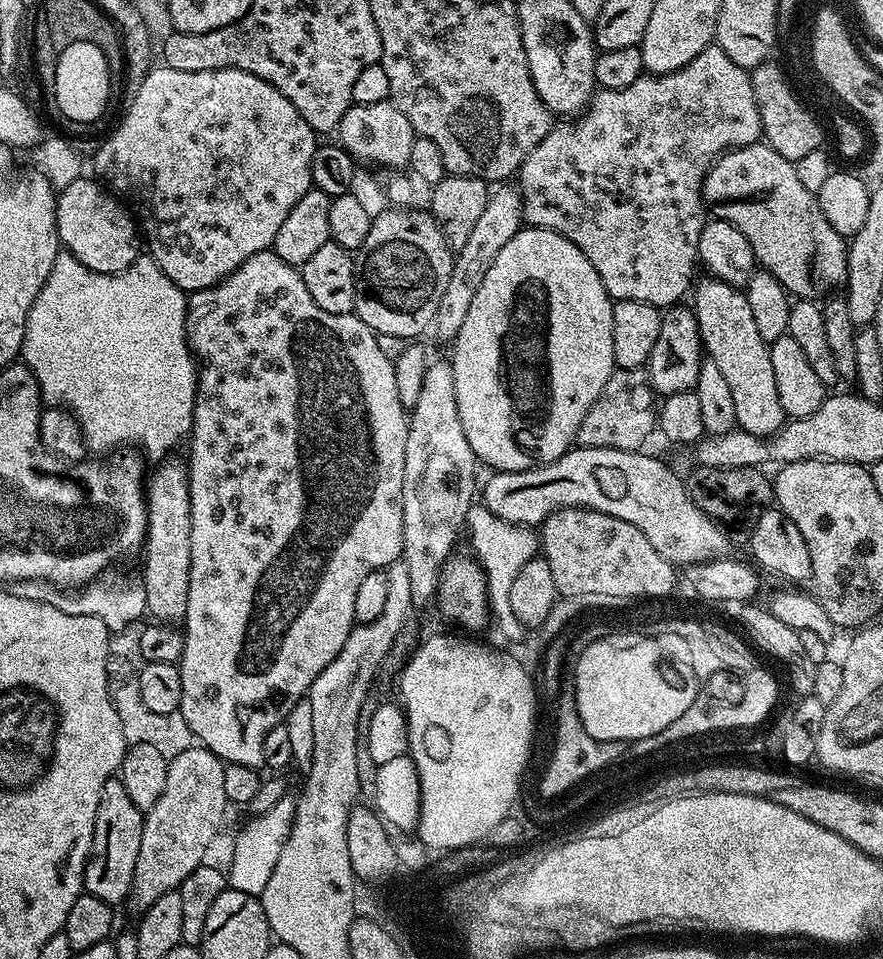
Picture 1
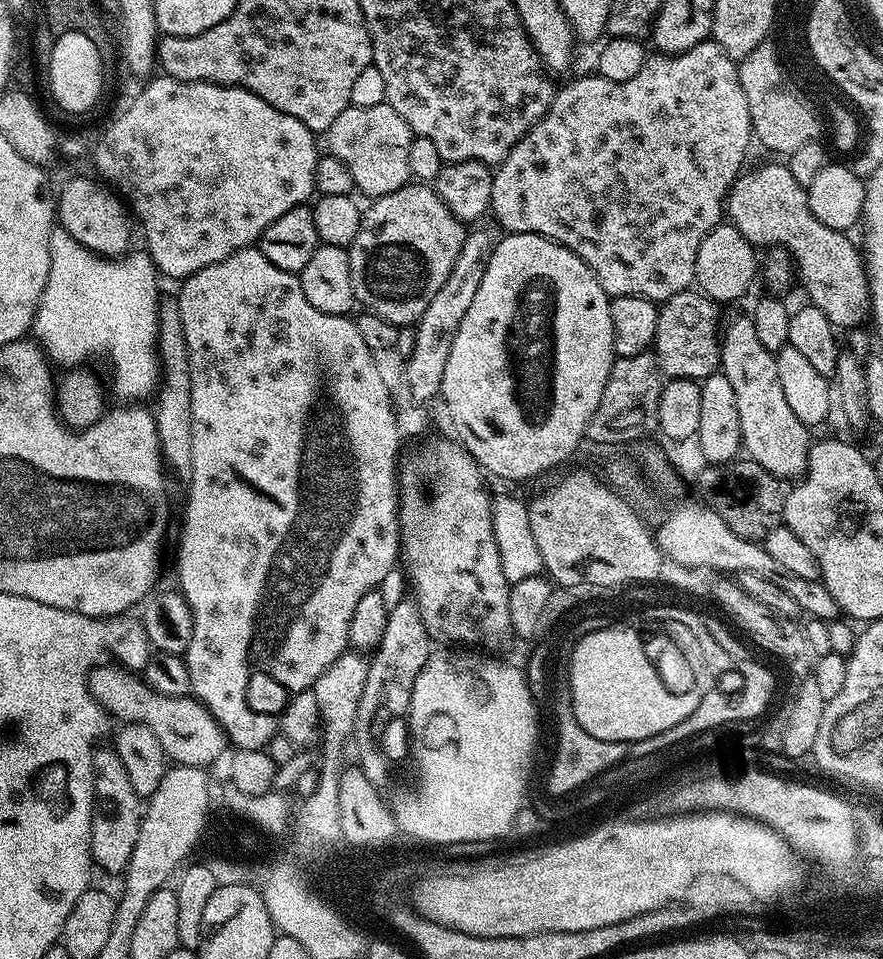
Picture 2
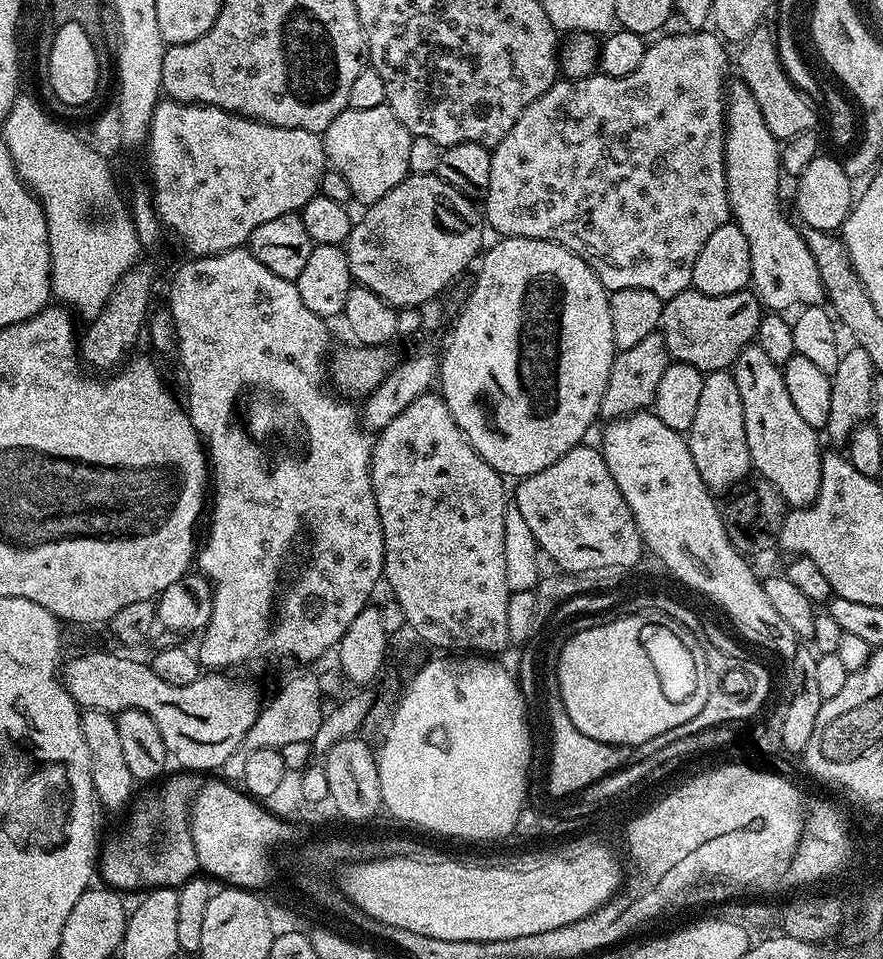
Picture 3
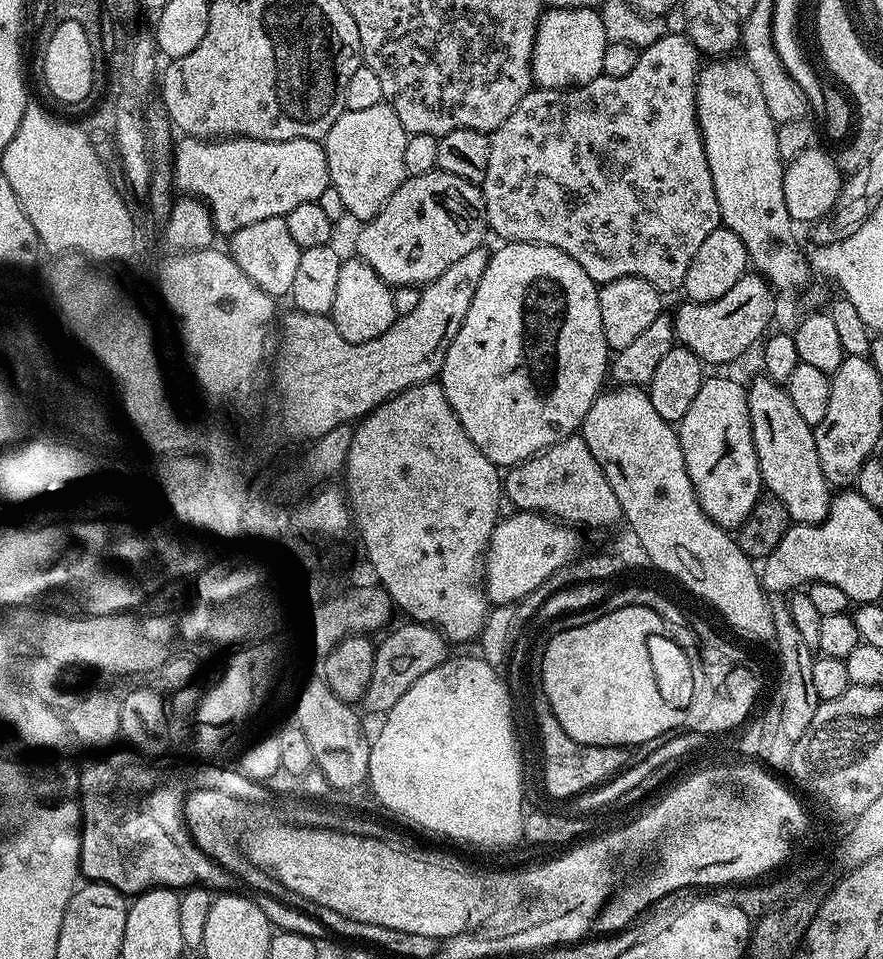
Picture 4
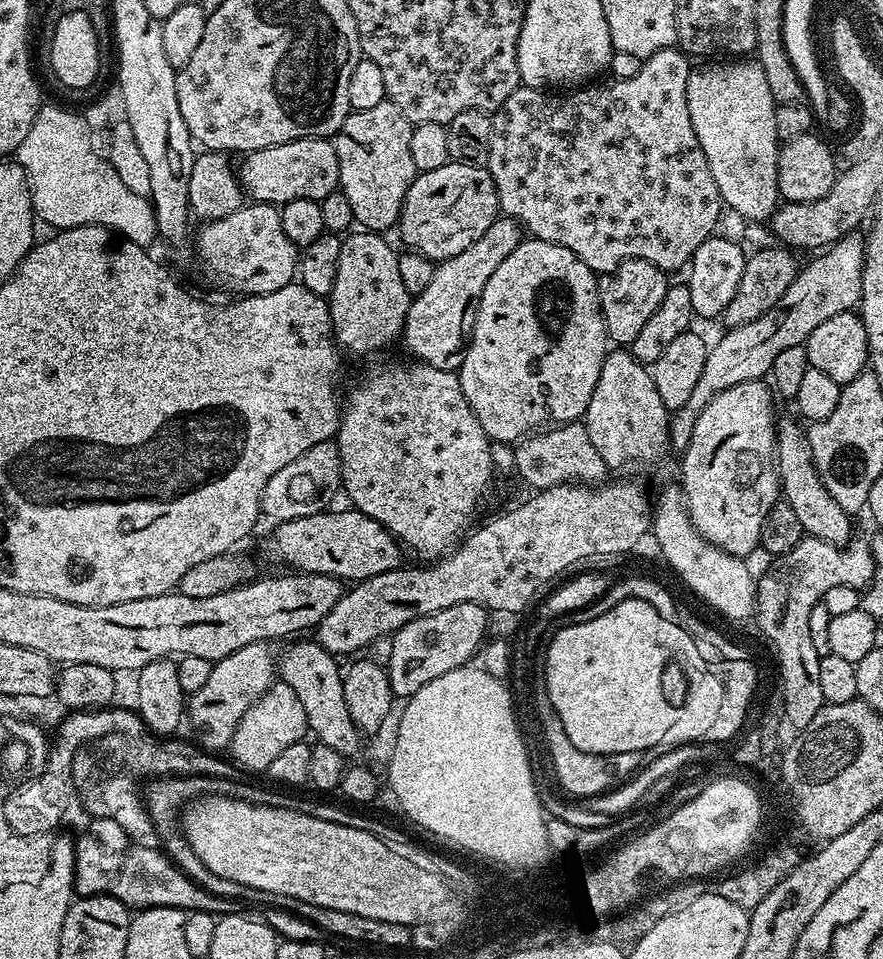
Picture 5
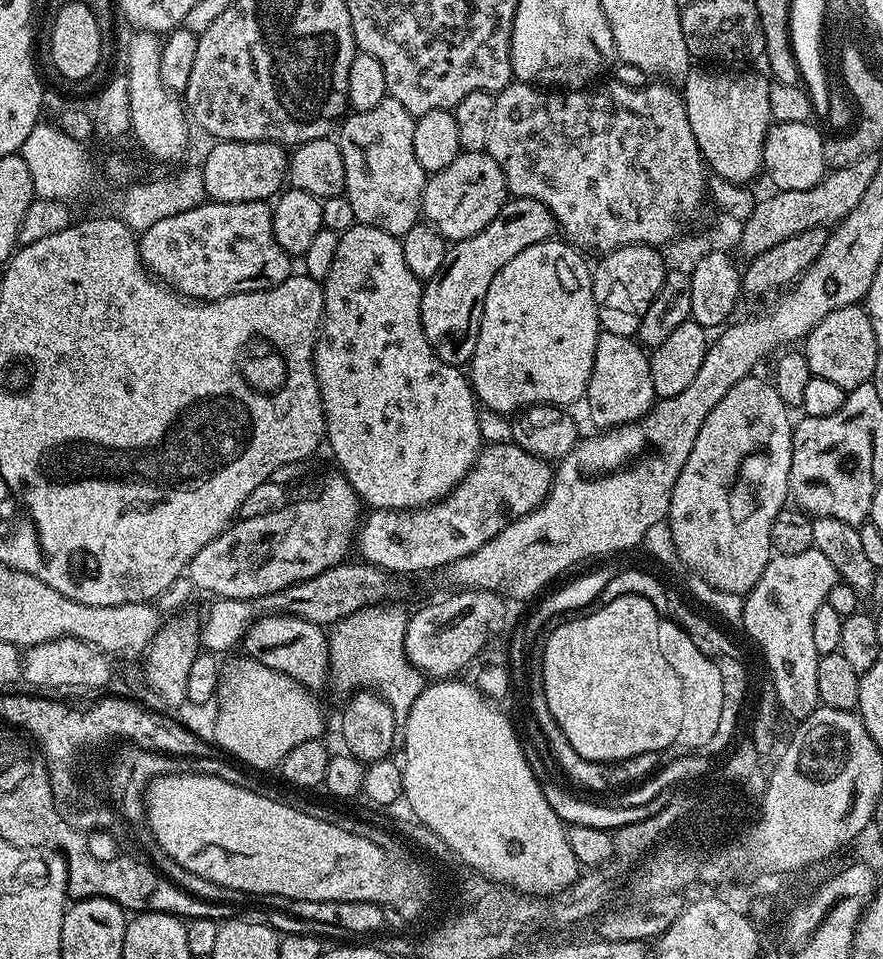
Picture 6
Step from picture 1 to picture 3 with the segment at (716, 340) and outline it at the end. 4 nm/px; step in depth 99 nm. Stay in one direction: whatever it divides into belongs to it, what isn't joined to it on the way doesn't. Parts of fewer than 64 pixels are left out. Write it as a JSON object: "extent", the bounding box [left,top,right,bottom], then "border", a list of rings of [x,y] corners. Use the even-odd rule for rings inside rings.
{"extent":[731,343,822,509],"border":[[[756,343],[745,346],[738,354],[736,363],[731,369],[734,382],[738,382],[738,394],[742,394],[742,414],[746,422],[746,446],[750,450],[752,468],[763,479],[768,480],[782,494],[785,505],[789,509],[806,508],[818,498],[818,490],[822,482],[822,466],[820,457],[822,447],[817,429],[806,426],[806,421],[798,414],[798,409],[792,405],[790,394],[786,390],[786,382],[781,365],[770,362],[770,357]]]}

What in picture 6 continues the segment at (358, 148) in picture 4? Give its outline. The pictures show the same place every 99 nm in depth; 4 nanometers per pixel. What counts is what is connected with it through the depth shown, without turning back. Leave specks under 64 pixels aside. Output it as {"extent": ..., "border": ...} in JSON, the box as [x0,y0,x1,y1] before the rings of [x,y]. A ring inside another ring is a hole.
{"extent":[338,96,426,238],"border":[[[385,96],[378,106],[371,110],[352,112],[339,125],[338,143],[342,154],[342,166],[346,170],[343,195],[350,202],[355,223],[374,226],[378,230],[386,230],[386,234],[403,238],[421,219],[420,199],[424,193],[426,173],[418,166],[418,158],[414,158],[414,126],[415,119],[393,96]]]}

